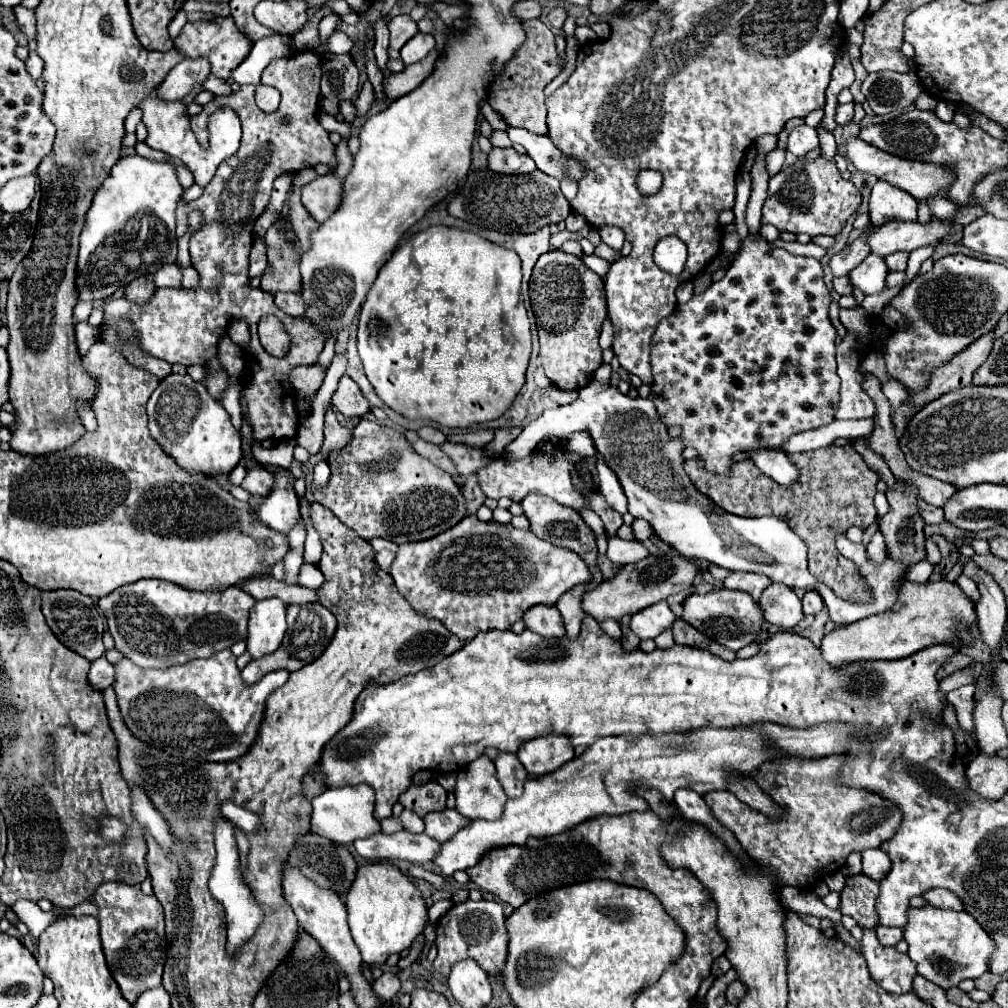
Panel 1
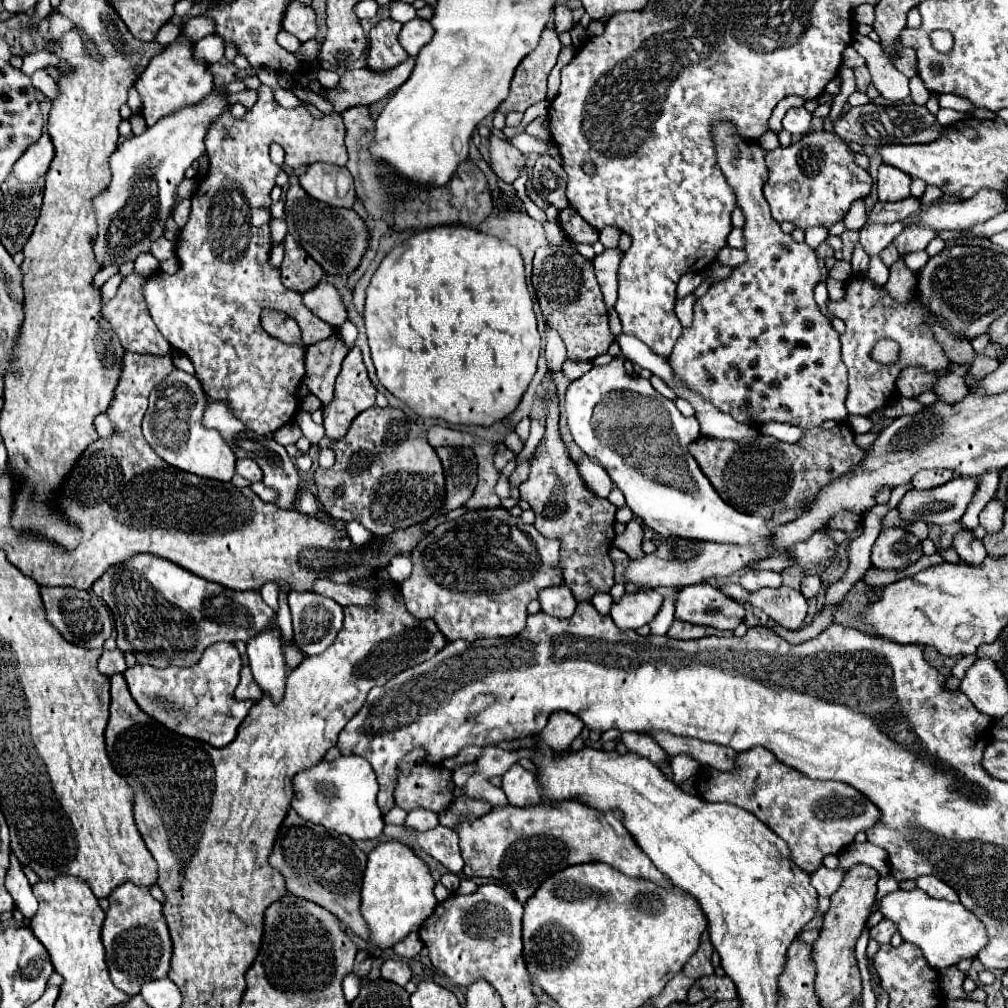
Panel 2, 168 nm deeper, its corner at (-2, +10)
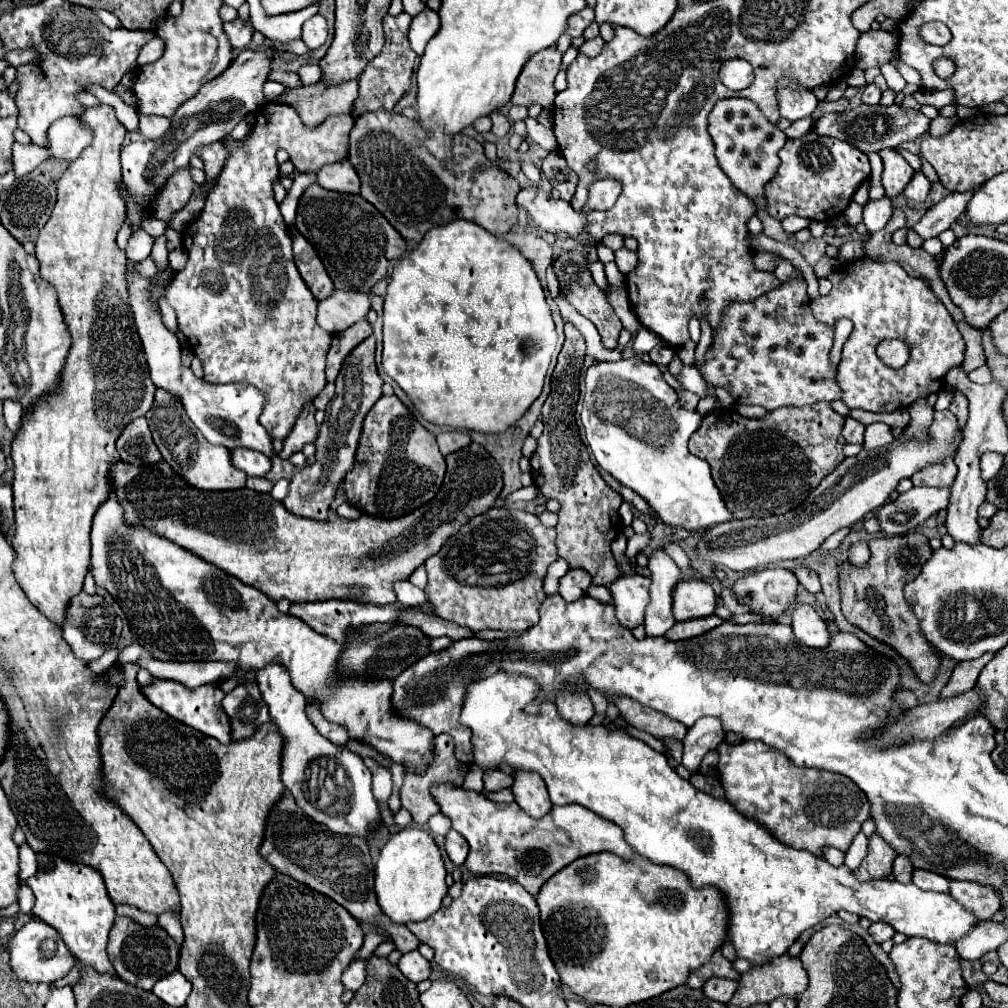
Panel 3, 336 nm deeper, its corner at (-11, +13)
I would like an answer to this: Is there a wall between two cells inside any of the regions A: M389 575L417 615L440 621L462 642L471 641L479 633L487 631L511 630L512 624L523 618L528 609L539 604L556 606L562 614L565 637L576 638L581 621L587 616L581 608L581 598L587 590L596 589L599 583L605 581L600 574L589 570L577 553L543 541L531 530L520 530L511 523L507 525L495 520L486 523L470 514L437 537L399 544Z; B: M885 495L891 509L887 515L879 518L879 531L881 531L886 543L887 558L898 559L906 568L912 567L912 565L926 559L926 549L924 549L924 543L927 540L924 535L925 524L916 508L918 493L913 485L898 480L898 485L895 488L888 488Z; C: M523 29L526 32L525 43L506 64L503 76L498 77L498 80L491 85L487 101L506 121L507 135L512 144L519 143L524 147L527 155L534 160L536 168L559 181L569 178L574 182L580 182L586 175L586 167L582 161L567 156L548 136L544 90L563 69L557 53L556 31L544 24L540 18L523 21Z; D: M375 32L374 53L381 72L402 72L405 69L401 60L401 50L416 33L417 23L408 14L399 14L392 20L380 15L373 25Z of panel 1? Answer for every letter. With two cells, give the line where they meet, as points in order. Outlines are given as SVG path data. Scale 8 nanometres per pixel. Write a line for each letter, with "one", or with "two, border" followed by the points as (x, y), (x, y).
A: two, border (594, 574), (585, 583), (578, 583), (566, 591), (555, 602), (556, 605)
B: one
C: two, border (508, 126), (519, 126), (538, 134), (547, 134)
D: two, border (388, 20), (386, 22), (388, 30), (386, 68), (388, 70)

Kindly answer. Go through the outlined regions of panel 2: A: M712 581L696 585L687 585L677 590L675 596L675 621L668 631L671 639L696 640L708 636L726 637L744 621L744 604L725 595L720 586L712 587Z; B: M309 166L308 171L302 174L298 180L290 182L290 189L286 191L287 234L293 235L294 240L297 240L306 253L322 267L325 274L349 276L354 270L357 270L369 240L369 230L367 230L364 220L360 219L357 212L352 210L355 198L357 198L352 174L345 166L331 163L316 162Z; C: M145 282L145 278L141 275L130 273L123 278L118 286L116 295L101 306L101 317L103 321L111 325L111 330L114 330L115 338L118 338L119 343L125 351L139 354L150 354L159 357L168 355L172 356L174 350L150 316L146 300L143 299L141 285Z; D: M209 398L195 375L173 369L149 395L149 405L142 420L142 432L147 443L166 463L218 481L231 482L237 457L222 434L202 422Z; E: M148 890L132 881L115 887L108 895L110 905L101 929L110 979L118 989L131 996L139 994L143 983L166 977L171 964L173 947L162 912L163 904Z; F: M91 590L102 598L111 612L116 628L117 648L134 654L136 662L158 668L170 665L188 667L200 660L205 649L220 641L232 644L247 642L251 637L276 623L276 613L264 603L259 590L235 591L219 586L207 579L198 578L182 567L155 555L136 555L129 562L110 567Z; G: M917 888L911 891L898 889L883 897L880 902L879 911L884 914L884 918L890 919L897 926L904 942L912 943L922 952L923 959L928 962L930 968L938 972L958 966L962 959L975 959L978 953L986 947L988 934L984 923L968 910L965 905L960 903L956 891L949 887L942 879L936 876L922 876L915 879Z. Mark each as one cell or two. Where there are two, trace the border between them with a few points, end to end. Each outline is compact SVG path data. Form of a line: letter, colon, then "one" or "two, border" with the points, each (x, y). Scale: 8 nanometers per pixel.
A: two, border (675, 619), (679, 618), (693, 624), (711, 626), (725, 630), (730, 634)
B: two, border (298, 180), (298, 183), (313, 198), (328, 205), (351, 209)
C: one
D: one
E: one
F: one
G: two, border (917, 888), (919, 887), (937, 898), (950, 901), (959, 900)

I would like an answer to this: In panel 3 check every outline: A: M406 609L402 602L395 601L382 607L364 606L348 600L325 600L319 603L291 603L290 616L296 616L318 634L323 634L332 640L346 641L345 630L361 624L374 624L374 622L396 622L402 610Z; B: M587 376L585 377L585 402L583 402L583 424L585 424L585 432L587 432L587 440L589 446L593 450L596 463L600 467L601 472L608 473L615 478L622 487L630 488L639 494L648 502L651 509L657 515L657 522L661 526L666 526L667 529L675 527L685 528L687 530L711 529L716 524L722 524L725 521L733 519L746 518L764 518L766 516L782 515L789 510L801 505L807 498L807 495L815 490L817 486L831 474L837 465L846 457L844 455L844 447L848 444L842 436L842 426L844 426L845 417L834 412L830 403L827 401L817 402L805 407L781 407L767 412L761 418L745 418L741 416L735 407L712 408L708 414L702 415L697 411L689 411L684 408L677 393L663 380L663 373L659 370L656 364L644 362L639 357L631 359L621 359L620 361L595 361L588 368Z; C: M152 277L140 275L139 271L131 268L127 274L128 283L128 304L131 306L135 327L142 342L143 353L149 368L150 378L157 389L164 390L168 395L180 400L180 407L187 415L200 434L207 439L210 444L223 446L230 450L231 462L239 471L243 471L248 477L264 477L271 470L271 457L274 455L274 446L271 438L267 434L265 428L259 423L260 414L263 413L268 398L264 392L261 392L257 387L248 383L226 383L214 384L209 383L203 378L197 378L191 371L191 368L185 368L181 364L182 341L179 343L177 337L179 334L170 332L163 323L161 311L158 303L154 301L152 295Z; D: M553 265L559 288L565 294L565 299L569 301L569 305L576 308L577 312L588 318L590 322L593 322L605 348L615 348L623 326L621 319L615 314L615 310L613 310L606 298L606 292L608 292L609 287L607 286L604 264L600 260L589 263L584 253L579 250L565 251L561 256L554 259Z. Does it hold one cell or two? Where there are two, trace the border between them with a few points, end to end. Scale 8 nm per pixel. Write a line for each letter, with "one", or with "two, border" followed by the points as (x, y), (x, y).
A: one
B: two, border (703, 415), (687, 446), (706, 461), (722, 502), (735, 518)
C: two, border (230, 451), (235, 446), (249, 447), (262, 451), (270, 457)
D: two, border (588, 262), (586, 266), (590, 272), (590, 277), (605, 293)

